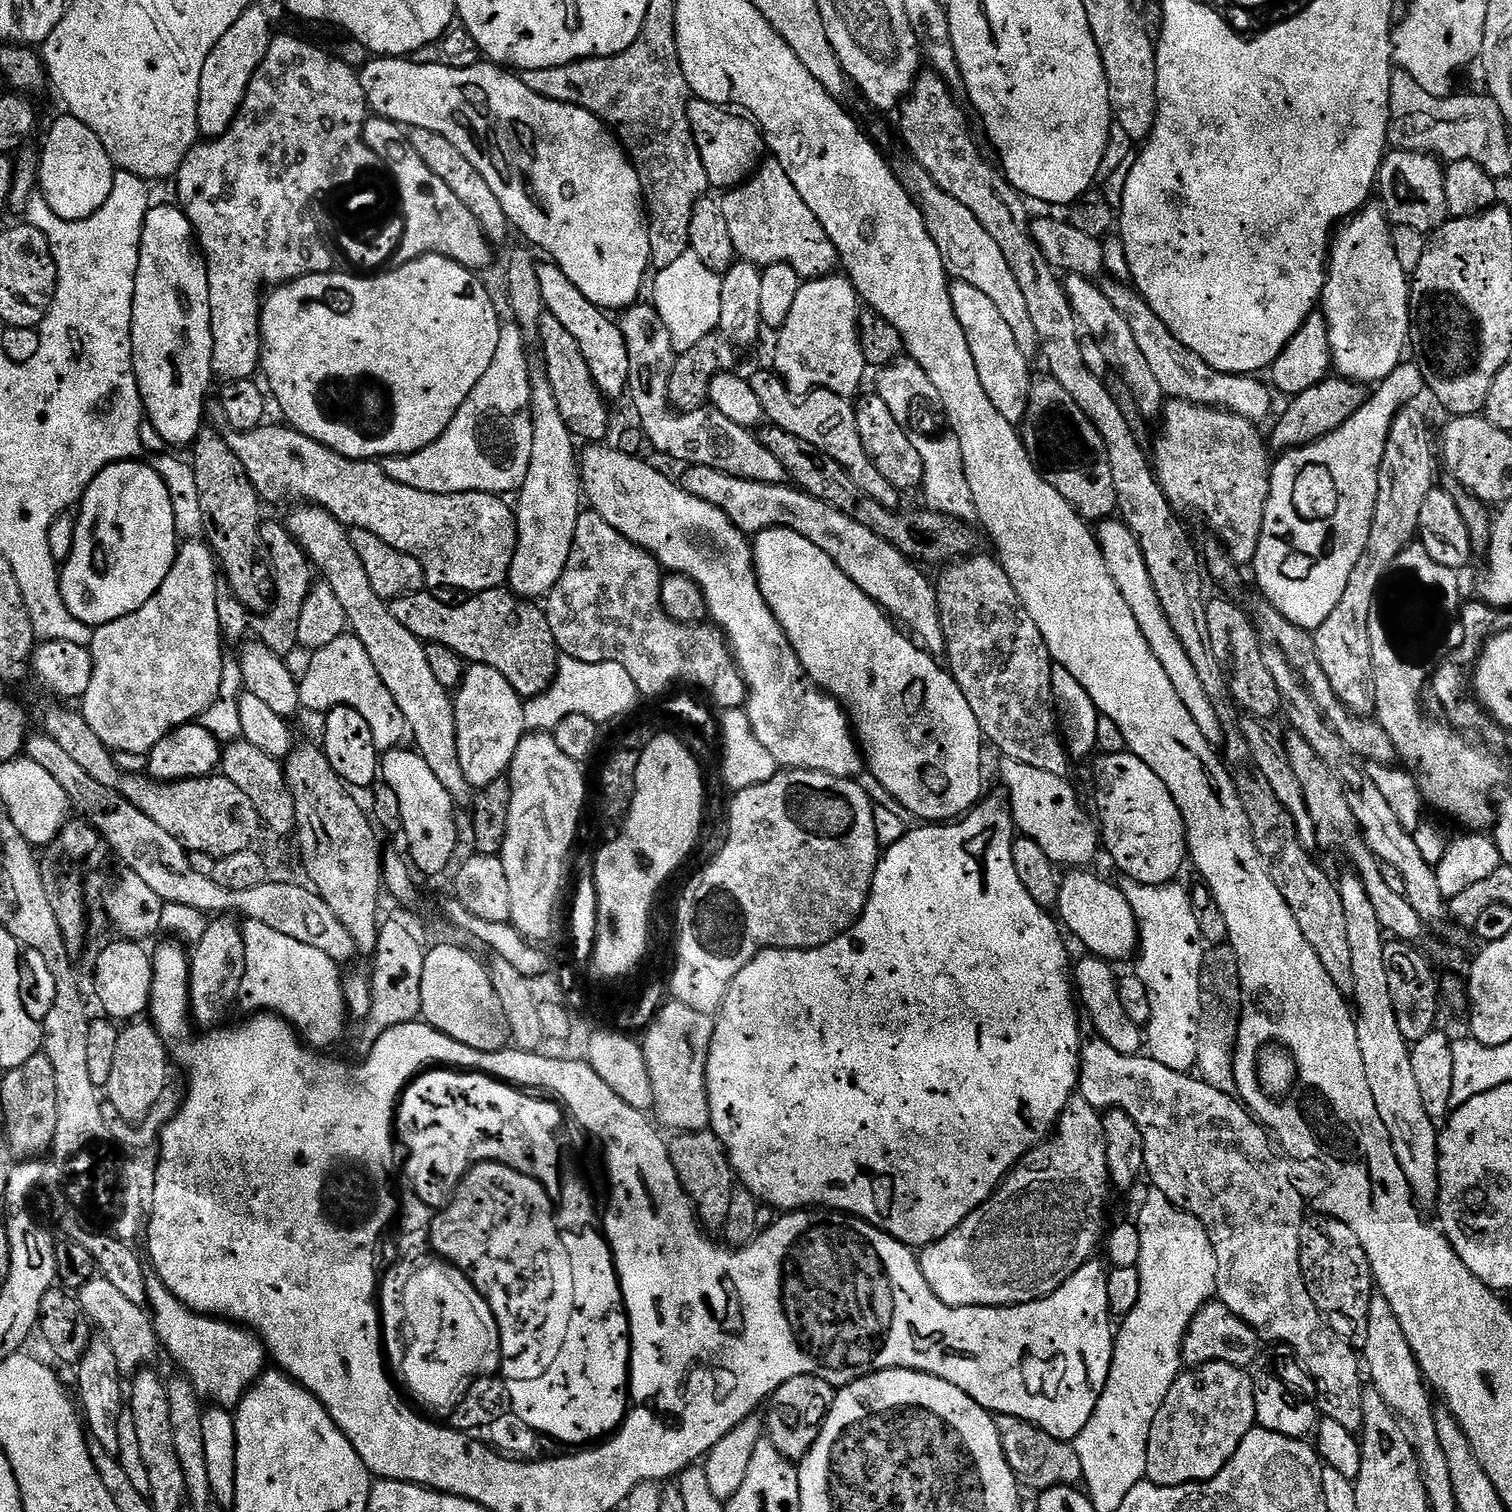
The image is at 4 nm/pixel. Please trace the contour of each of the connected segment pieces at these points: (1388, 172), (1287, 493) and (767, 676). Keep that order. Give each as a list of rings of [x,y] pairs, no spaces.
[[[1389,151],[1380,164],[1378,177],[1378,196],[1380,192],[1379,199],[1389,221],[1395,226],[1410,226],[1425,234],[1431,234],[1448,223],[1445,171],[1445,165],[1437,157],[1425,152]]]
[[[1414,362],[1401,363],[1400,367],[1381,380],[1378,387],[1369,395],[1367,402],[1360,407],[1358,414],[1354,418],[1347,420],[1338,430],[1334,430],[1330,435],[1316,440],[1313,444],[1308,444],[1304,448],[1293,448],[1291,452],[1285,452],[1279,457],[1280,460],[1271,465],[1270,479],[1268,482],[1268,501],[1264,511],[1264,521],[1262,522],[1262,534],[1258,542],[1258,550],[1254,561],[1256,568],[1256,584],[1260,587],[1259,595],[1263,599],[1269,600],[1276,609],[1278,609],[1287,620],[1294,622],[1294,626],[1302,626],[1309,630],[1315,630],[1330,618],[1330,614],[1342,602],[1342,593],[1346,590],[1346,582],[1350,582],[1350,574],[1354,574],[1354,566],[1358,566],[1358,558],[1366,550],[1366,542],[1370,538],[1370,526],[1374,518],[1374,506],[1378,498],[1378,470],[1382,466],[1382,454],[1386,450],[1386,438],[1390,434],[1390,426],[1394,418],[1400,413],[1400,409],[1411,405],[1415,396],[1425,395],[1424,379],[1422,370]]]
[[[592,442],[587,445],[588,448],[579,453],[578,467],[580,469],[580,483],[582,485],[583,495],[590,503],[591,511],[596,512],[602,517],[607,524],[614,526],[614,530],[618,530],[630,542],[634,542],[640,548],[646,549],[648,553],[661,566],[661,569],[668,572],[680,572],[684,576],[689,576],[691,580],[695,580],[699,584],[702,594],[704,595],[704,607],[707,615],[710,617],[711,623],[719,628],[724,634],[724,639],[728,642],[731,655],[734,657],[734,663],[738,671],[742,674],[744,684],[748,688],[748,699],[746,701],[746,711],[748,721],[754,730],[754,734],[758,738],[758,742],[762,742],[762,746],[766,746],[766,750],[770,750],[770,754],[777,762],[781,769],[791,770],[801,768],[802,770],[818,770],[826,774],[834,774],[835,776],[846,776],[856,778],[862,772],[862,753],[858,747],[858,741],[854,735],[854,729],[848,719],[848,713],[844,711],[840,701],[835,700],[827,692],[816,687],[809,680],[808,675],[804,673],[802,662],[798,658],[798,654],[794,650],[794,646],[790,646],[790,642],[786,638],[786,634],[782,630],[782,626],[778,622],[778,618],[774,618],[774,614],[770,610],[770,606],[766,606],[766,598],[762,598],[762,590],[758,586],[758,578],[756,577],[756,567],[754,566],[754,558],[752,557],[752,540],[738,526],[734,526],[734,522],[730,522],[730,518],[726,518],[726,514],[722,510],[718,510],[718,506],[710,506],[710,502],[702,502],[702,498],[694,498],[694,494],[690,494],[679,483],[676,484],[664,472],[659,472],[652,464],[647,464],[644,458],[640,456],[631,456],[625,452],[621,452],[619,447],[612,446],[607,448],[607,443]]]

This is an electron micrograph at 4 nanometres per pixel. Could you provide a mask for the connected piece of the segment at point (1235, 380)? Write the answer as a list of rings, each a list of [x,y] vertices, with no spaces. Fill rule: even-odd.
[[[1112,278],[1105,281],[1102,287],[1106,298],[1110,298],[1114,310],[1118,310],[1122,318],[1126,318],[1134,339],[1138,341],[1138,347],[1150,365],[1150,371],[1158,378],[1158,386],[1162,386],[1165,397],[1211,408],[1224,408],[1253,422],[1261,422],[1260,420],[1266,419],[1271,414],[1274,392],[1265,381],[1264,385],[1260,378],[1252,374],[1214,370],[1214,366],[1202,362],[1202,358],[1194,354],[1194,350],[1182,346],[1182,342],[1178,342],[1174,334],[1170,334],[1166,322],[1162,322],[1158,314],[1154,314],[1154,310],[1141,298],[1135,287]]]

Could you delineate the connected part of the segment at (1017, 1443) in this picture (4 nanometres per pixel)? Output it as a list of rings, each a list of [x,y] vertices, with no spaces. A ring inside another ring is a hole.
[[[1010,1414],[995,1417],[998,1438],[1002,1442],[1002,1454],[1025,1489],[1043,1490],[1057,1486],[1076,1486],[1083,1481],[1082,1462],[1078,1462],[1075,1447],[1069,1441],[1059,1440],[1026,1418],[1014,1418]]]

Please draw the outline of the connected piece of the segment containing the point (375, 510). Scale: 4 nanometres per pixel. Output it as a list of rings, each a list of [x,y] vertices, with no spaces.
[[[261,426],[250,430],[249,432],[233,432],[227,433],[226,439],[230,450],[234,450],[234,454],[238,454],[238,462],[242,462],[242,466],[246,470],[246,474],[250,478],[250,482],[255,486],[256,492],[265,501],[268,500],[284,500],[293,492],[296,496],[305,496],[309,505],[317,508],[324,508],[336,521],[349,529],[365,528],[370,530],[370,534],[378,534],[378,538],[382,538],[382,542],[386,542],[390,546],[394,546],[398,550],[402,550],[402,554],[410,554],[414,558],[418,558],[418,562],[424,571],[424,582],[429,589],[440,590],[436,588],[457,588],[458,591],[464,592],[460,594],[475,594],[477,592],[485,592],[491,588],[501,587],[508,579],[508,570],[512,561],[513,551],[516,549],[516,514],[511,503],[507,504],[507,499],[501,498],[495,492],[455,492],[454,494],[430,494],[422,490],[414,490],[414,486],[402,486],[402,482],[394,482],[394,478],[390,478],[384,473],[383,467],[376,460],[351,460],[342,454],[338,454],[334,450],[330,450],[326,446],[322,446],[318,442],[314,442],[314,438],[310,438],[306,434],[296,431],[291,426],[283,426],[284,428],[268,428],[269,426]]]

